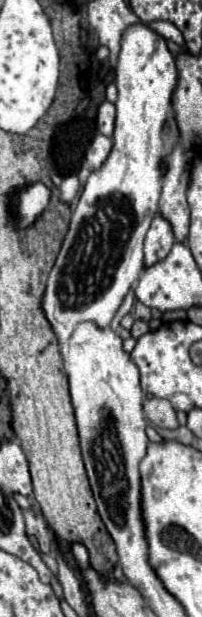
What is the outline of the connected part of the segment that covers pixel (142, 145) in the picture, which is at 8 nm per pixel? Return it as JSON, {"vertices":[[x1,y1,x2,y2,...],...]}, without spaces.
{"vertices":[[135,23,125,29,121,37,121,51,115,67,117,85,117,119,113,133,113,149,101,169,93,171,83,187,79,203,71,215,69,231,63,239,57,261,49,273,47,289,43,295,43,311,55,329,55,321,63,325,77,325,81,321,93,321,99,327,107,327,117,313,123,297,131,285,139,279,143,267,143,239,157,213,157,201,161,193,161,129,171,111,173,87,177,87,177,65,167,47,167,41,155,33,147,23]]}

